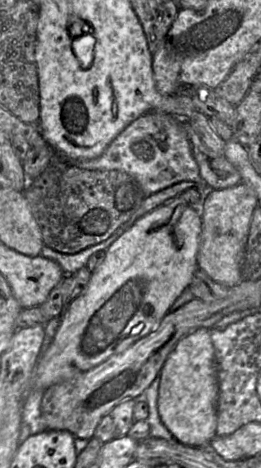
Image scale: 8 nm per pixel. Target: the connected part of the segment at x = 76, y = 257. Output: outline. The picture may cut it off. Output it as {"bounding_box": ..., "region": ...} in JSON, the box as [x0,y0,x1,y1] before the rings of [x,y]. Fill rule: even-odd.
{"bounding_box":[41,223,126,275],"region":[[[126,223],[115,231],[107,240],[86,248],[85,250],[75,254],[64,254],[44,245],[41,251],[42,257],[56,261],[64,271],[65,275],[75,274],[82,267],[87,266],[87,261],[96,252],[107,250],[119,237],[126,232]]]}

